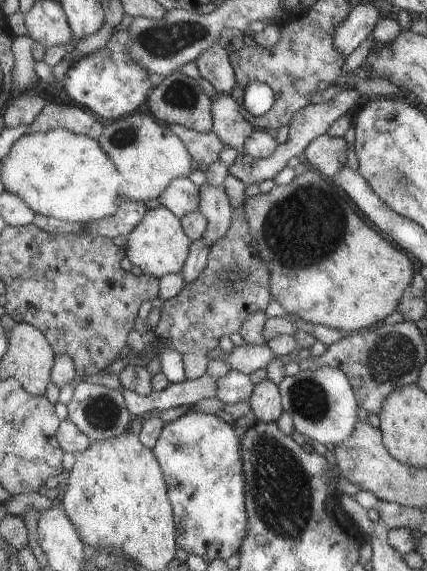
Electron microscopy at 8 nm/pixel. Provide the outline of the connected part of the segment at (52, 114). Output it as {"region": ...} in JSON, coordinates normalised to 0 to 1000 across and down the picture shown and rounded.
{"region":[[[110,179],[82,214],[70,217],[56,236],[108,233],[145,224],[176,235],[213,238],[234,243],[244,222],[218,201],[199,191],[173,184]]]}

